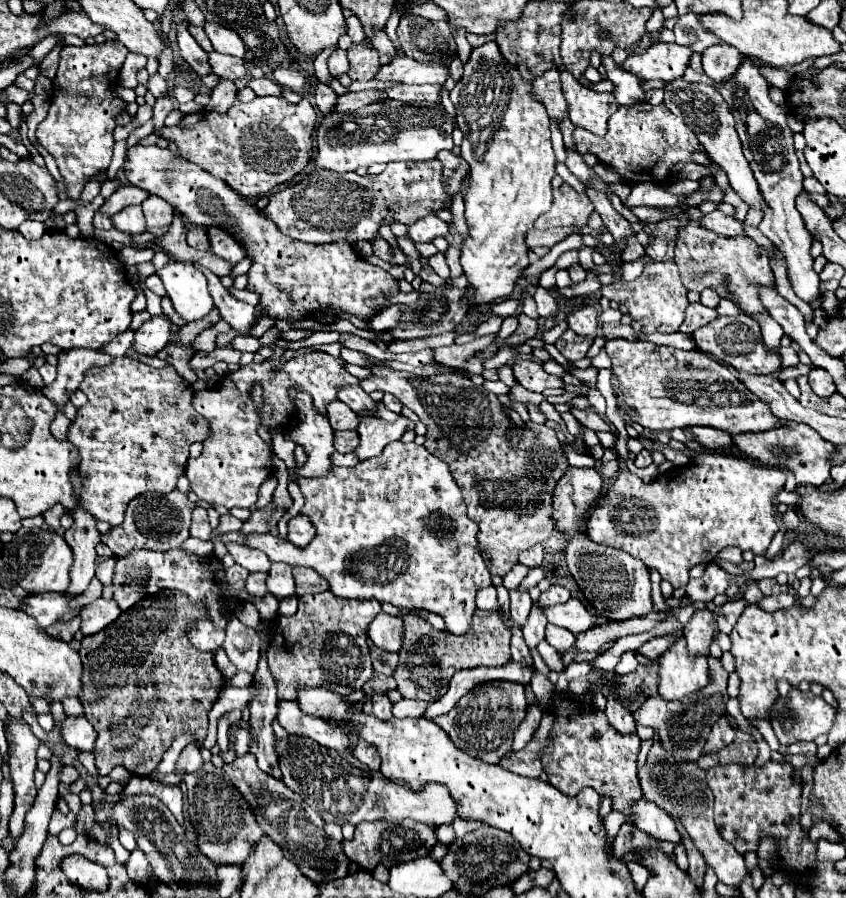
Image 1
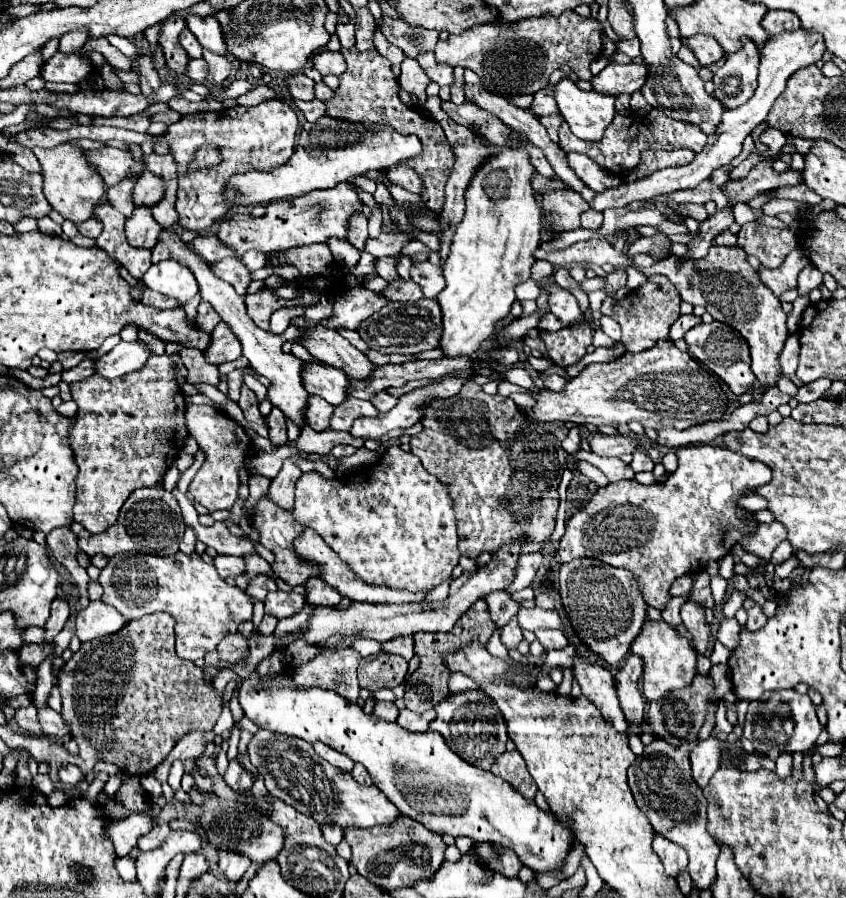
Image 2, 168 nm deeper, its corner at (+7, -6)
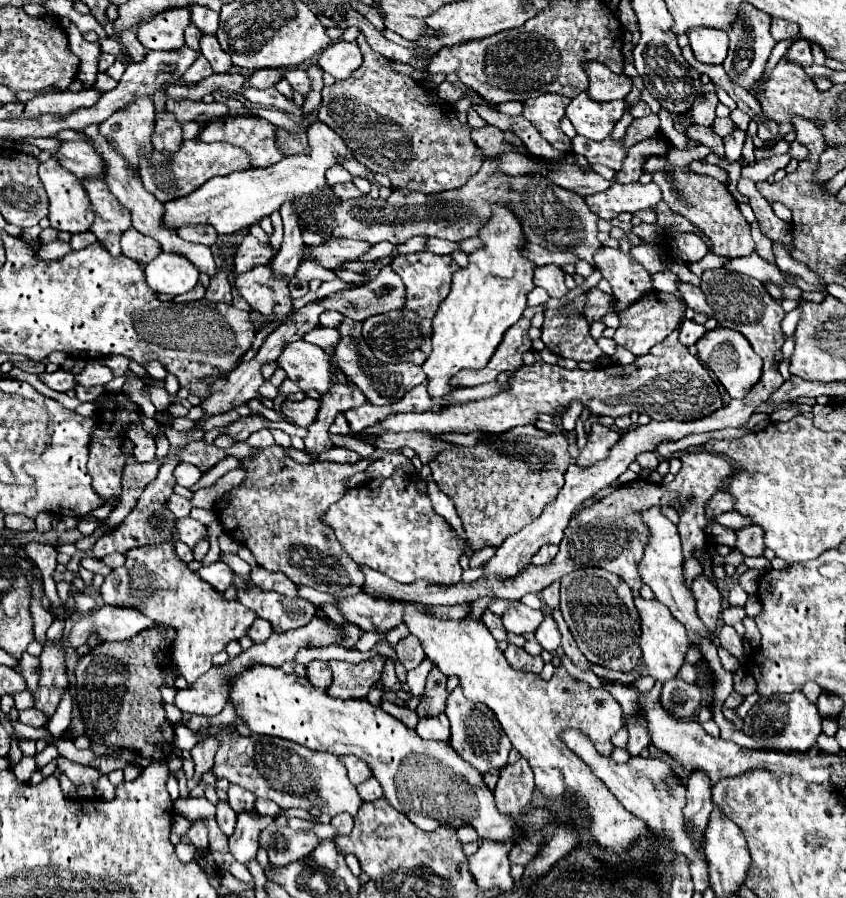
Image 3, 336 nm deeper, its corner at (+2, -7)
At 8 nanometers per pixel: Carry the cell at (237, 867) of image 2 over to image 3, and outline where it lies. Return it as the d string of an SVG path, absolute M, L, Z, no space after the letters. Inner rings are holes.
M250 813L238 815L234 833L228 837L228 847L230 847L230 853L234 855L236 861L248 865L252 859L256 859L260 827L266 827L270 821L272 821L272 817L254 819Z

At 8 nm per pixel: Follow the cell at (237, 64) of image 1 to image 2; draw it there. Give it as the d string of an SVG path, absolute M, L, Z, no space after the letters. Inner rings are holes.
M203 58L199 60L189 60L187 64L187 70L185 70L185 76L191 78L193 82L205 82L207 78L207 62L203 62Z

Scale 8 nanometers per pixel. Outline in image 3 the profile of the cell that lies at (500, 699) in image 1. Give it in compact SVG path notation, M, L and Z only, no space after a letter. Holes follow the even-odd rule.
M456 687L446 699L444 713L450 719L450 745L458 751L460 757L464 757L464 761L468 761L480 773L488 773L492 769L506 765L512 743L504 735L496 715L492 715L492 711L488 711L488 707L484 707L482 703L472 703L472 701L464 699L460 687Z

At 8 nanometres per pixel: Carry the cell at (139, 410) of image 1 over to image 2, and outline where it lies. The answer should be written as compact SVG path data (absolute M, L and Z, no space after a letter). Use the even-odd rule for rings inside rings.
M151 356L143 370L135 374L125 374L123 378L101 378L97 374L71 384L73 400L79 406L77 416L73 418L73 428L69 434L71 448L75 452L75 460L79 466L77 476L77 504L73 508L75 522L83 524L91 534L107 530L115 524L121 506L129 498L131 490L143 486L157 486L179 454L183 440L187 438L185 426L185 398L181 388L177 386L175 376L183 372L183 364L179 356Z

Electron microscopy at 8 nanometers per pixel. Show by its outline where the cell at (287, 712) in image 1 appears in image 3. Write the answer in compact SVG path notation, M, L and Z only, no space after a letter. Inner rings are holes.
M342 755L340 761L346 765L348 777L350 777L350 781L352 781L354 785L360 785L364 779L368 779L368 775L372 775L370 767L368 767L364 761L356 759L354 755Z

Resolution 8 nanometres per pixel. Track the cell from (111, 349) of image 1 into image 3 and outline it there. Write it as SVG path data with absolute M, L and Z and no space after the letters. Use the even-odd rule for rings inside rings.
M58 369L56 373L42 373L40 379L54 391L70 391L76 387L76 375L72 371L64 371L64 369Z

